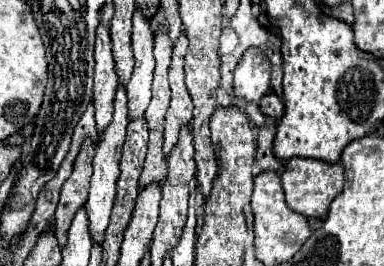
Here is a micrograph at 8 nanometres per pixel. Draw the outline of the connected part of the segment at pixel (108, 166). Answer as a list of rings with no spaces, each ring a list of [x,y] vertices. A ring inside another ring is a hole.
[[[119,84],[113,100],[115,112],[109,128],[101,134],[101,138],[95,142],[95,154],[93,154],[93,176],[91,176],[91,188],[89,188],[89,198],[87,198],[87,212],[89,212],[89,230],[93,236],[93,242],[103,242],[103,232],[109,224],[109,214],[113,208],[115,200],[115,182],[119,178],[119,158],[121,158],[121,148],[125,142],[125,130],[129,124],[129,114],[127,114],[127,94],[125,86]]]

